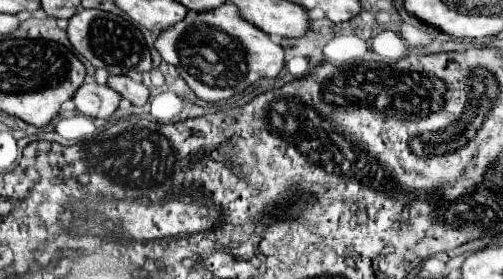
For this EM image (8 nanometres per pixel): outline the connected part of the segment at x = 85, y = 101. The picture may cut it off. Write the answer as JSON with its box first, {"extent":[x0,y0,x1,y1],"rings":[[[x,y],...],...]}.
{"extent":[74,81,122,119],"rings":[[[86,81],[76,93],[74,99],[76,109],[84,115],[90,117],[100,117],[100,119],[108,119],[120,105],[122,95],[118,95],[114,89],[110,89],[108,85],[100,85],[96,81]]]}

